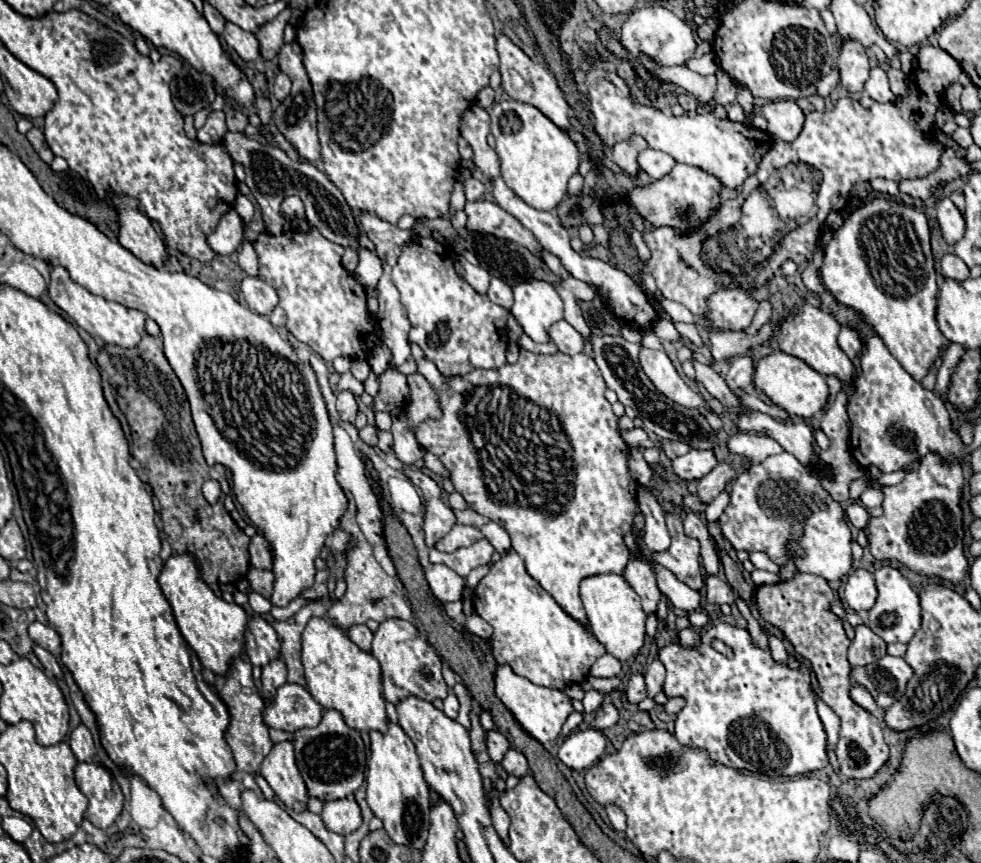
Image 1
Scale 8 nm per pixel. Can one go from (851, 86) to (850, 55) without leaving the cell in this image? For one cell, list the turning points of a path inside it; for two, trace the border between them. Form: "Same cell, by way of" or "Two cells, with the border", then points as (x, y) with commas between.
Same cell, by way of (854, 70)

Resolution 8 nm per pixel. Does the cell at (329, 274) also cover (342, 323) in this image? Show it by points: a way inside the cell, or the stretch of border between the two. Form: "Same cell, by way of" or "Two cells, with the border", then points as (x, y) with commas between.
Same cell, by way of (333, 299)

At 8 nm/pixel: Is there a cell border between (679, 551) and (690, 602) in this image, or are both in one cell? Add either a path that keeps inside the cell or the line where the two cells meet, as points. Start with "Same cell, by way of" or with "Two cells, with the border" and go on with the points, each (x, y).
Two cells, with the border (655, 563), (660, 564), (666, 570), (670, 570), (680, 582), (684, 582), (692, 590), (698, 591)

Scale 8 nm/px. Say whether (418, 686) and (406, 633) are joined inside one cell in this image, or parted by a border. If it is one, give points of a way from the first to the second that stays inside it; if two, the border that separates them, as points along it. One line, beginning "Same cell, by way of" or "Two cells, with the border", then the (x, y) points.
Same cell, by way of (400, 678), (391, 640)

